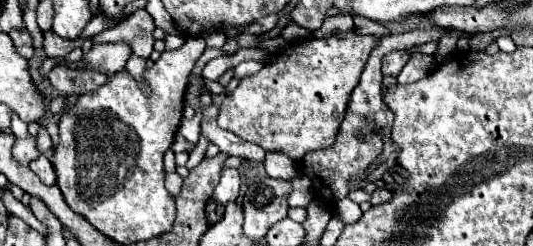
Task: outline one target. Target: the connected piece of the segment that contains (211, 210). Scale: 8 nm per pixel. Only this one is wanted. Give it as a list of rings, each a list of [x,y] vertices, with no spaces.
[[[210,199],[210,201],[206,203],[206,219],[208,219],[208,223],[214,225],[220,217],[222,217],[222,207],[216,205],[214,199]]]

